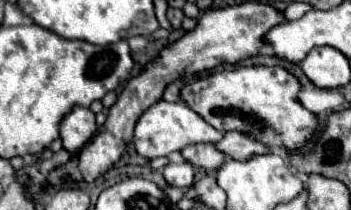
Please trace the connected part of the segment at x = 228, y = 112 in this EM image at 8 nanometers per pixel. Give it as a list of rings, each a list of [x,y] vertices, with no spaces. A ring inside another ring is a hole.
[[[238,66],[232,70],[216,70],[206,76],[196,78],[194,82],[186,82],[180,90],[180,100],[188,104],[194,112],[198,112],[208,124],[212,124],[216,130],[240,130],[246,132],[258,140],[262,140],[270,148],[286,148],[286,150],[296,150],[304,146],[312,132],[318,126],[318,120],[312,112],[308,112],[300,102],[298,102],[298,92],[300,92],[300,82],[286,72],[280,66],[268,68],[268,66]]]

